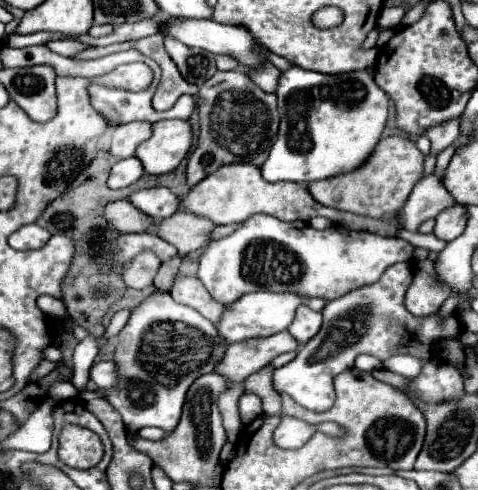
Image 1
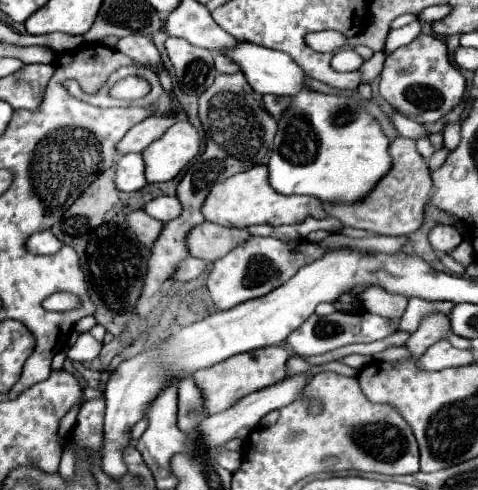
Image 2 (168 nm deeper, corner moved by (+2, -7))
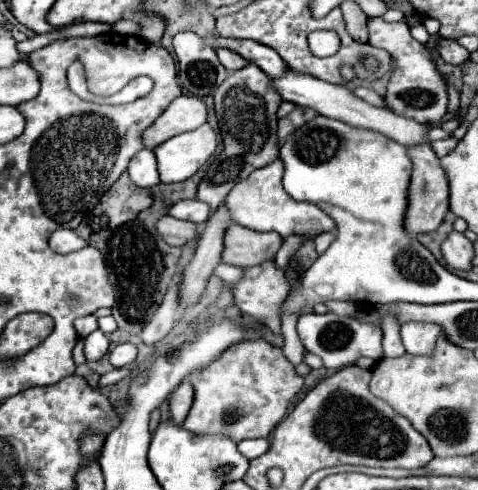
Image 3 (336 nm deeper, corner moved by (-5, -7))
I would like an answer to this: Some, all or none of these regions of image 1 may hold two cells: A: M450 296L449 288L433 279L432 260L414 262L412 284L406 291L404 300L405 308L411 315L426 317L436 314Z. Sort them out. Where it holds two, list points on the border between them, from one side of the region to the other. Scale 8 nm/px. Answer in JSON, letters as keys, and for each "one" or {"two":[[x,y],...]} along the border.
{"A":"one"}

